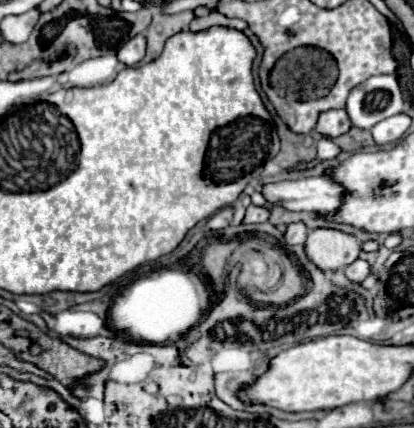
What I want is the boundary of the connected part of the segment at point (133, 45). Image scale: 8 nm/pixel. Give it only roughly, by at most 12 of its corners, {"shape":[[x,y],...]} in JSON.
{"shape":[[138,34],[118,50],[118,60],[136,66],[146,54],[146,38]]}

